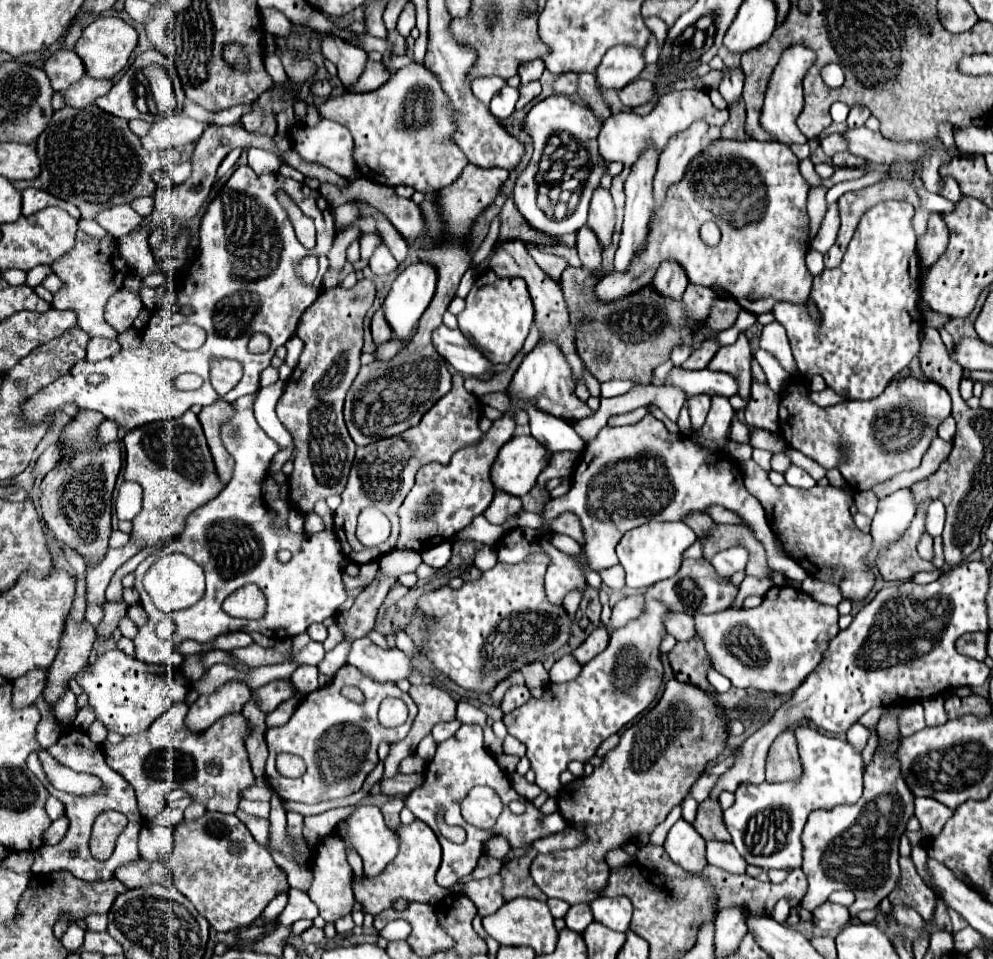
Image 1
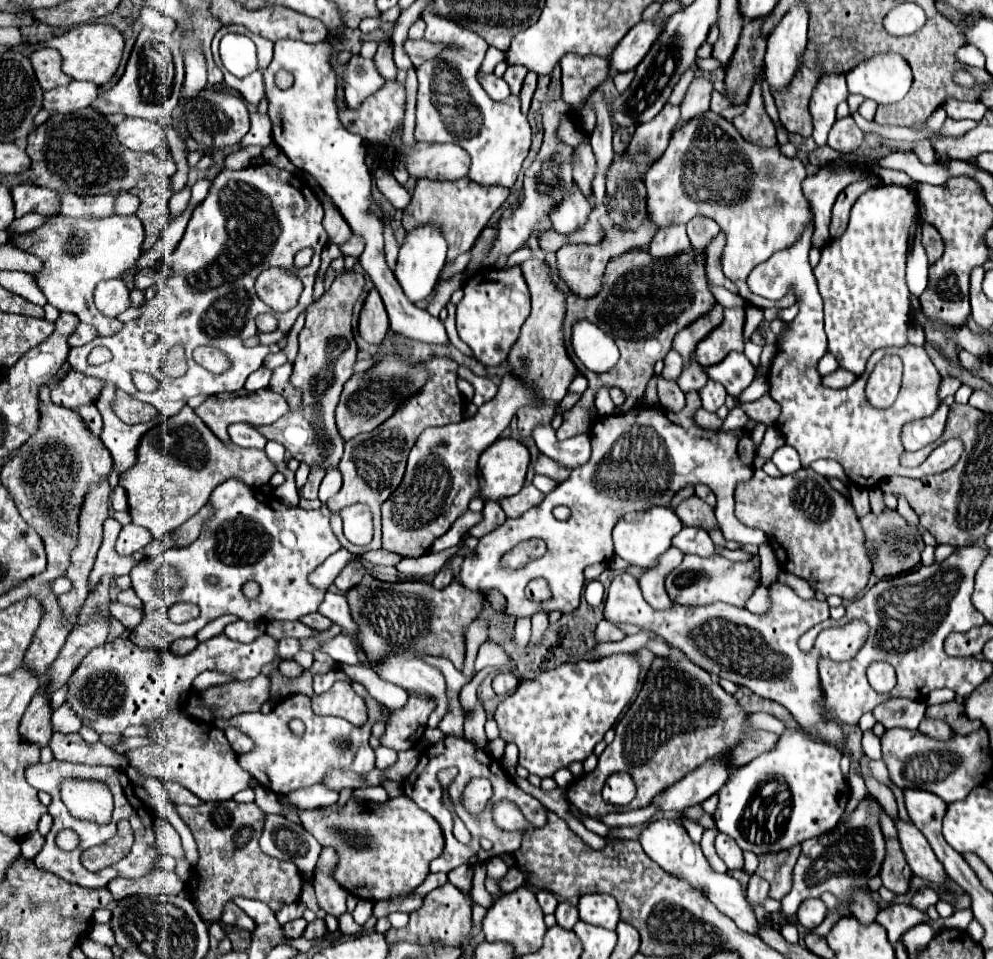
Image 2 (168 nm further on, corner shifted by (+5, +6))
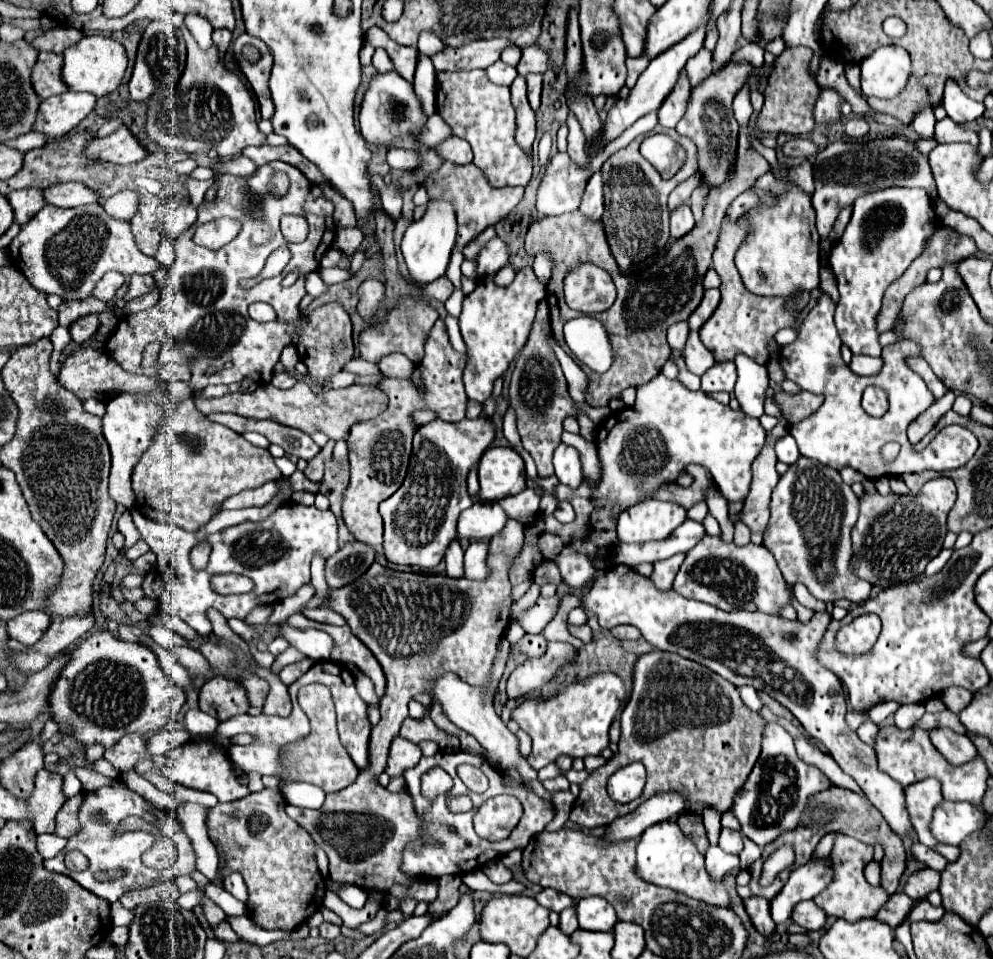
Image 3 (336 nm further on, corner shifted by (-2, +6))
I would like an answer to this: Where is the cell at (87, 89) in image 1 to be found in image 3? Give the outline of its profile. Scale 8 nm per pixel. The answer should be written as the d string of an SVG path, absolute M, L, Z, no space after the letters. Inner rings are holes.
M64 91L48 97L40 105L34 131L42 131L48 139L58 139L80 125L80 121L96 107L96 97L84 91Z

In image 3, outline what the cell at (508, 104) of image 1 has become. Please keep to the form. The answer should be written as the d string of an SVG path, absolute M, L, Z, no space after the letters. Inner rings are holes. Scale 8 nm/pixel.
M496 61L494 65L490 65L490 67L486 69L486 75L488 75L488 79L490 79L494 85L510 87L512 81L514 81L514 77L518 75L518 71L516 71L516 67L510 67L510 65L502 63L502 61Z

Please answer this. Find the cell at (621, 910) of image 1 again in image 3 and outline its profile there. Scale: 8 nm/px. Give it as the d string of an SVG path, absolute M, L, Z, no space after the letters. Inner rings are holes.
M586 897L586 899L580 899L578 905L576 905L576 913L578 913L580 929L612 931L614 925L618 923L616 911L602 897Z

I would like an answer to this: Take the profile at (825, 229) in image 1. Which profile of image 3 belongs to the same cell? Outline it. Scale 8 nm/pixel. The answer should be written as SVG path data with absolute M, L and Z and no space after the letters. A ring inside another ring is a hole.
M890 137L890 139L876 139L868 143L842 143L836 141L822 149L814 161L814 195L812 205L816 209L816 227L822 239L828 239L832 225L844 205L856 201L858 195L882 189L882 187L922 187L926 193L936 199L936 183L930 173L928 157L920 155L904 137Z

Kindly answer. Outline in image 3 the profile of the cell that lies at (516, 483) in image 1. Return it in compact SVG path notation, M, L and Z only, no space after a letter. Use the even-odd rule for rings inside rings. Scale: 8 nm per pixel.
M490 447L478 465L480 501L500 501L526 487L526 467L512 447Z

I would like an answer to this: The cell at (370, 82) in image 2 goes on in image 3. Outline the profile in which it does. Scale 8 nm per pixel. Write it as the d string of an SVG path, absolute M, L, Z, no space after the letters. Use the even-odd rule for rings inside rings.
M388 71L388 73L378 73L372 77L364 99L362 99L362 107L360 107L360 131L366 137L368 143L376 145L376 143L388 143L392 139L398 139L398 147L406 147L406 149L416 149L422 155L422 165L418 167L420 173L410 171L406 173L406 177L402 179L402 187L408 187L410 183L420 183L424 179L426 173L438 169L442 165L442 159L434 153L434 149L424 147L422 143L412 139L412 133L426 121L426 115L422 113L422 107L414 95L412 83L404 81L396 71Z

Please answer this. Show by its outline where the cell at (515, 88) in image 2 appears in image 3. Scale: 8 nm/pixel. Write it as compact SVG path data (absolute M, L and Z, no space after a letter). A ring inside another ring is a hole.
M516 77L512 87L512 105L516 109L516 123L518 123L518 129L516 129L516 141L522 149L530 151L532 149L532 143L534 143L534 137L536 137L536 117L534 117L534 111L528 103L528 97L526 97L526 79L524 77Z

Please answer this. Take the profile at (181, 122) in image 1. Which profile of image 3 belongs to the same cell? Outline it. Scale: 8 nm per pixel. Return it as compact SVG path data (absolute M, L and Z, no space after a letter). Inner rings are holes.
M120 127L112 135L104 139L94 139L88 147L86 153L94 159L102 161L112 161L112 163L134 163L140 161L148 155L148 149L134 137L134 133L128 127Z

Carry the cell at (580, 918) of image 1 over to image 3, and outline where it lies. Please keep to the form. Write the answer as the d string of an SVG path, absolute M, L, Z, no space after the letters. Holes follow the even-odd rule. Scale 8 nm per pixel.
M568 907L560 913L560 929L566 933L566 935L572 935L576 929L578 929L578 921L576 921L576 909L574 907Z

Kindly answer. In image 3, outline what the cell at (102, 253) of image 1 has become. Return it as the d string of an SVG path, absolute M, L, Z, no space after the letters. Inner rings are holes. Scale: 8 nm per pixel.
M98 203L74 209L46 205L20 229L20 233L10 243L8 253L12 265L20 269L38 291L60 295L64 301L82 301L92 297L92 289L108 271L118 271L130 277L134 273L154 273L158 269L156 259L144 255L138 249L130 223L112 219ZM74 217L76 233L68 231L68 239L56 243L56 235L66 231Z

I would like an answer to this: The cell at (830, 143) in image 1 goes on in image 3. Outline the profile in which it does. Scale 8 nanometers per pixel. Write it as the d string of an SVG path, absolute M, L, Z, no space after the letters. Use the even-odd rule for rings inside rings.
M852 117L844 123L844 135L850 139L862 139L868 133L868 123L860 117Z

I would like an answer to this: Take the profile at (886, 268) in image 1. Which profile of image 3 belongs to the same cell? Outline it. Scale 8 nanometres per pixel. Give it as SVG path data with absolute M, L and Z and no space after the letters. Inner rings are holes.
M886 187L868 191L854 201L852 219L828 255L828 265L834 271L840 291L834 323L842 343L854 355L880 357L882 345L878 341L880 333L876 329L876 317L882 307L882 297L886 289L898 277L902 277L908 265L922 253L934 229L936 213L924 189Z

